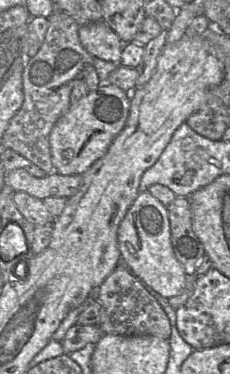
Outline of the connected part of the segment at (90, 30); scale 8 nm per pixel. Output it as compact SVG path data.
M103 21L81 25L79 40L94 58L119 64L124 43Z

